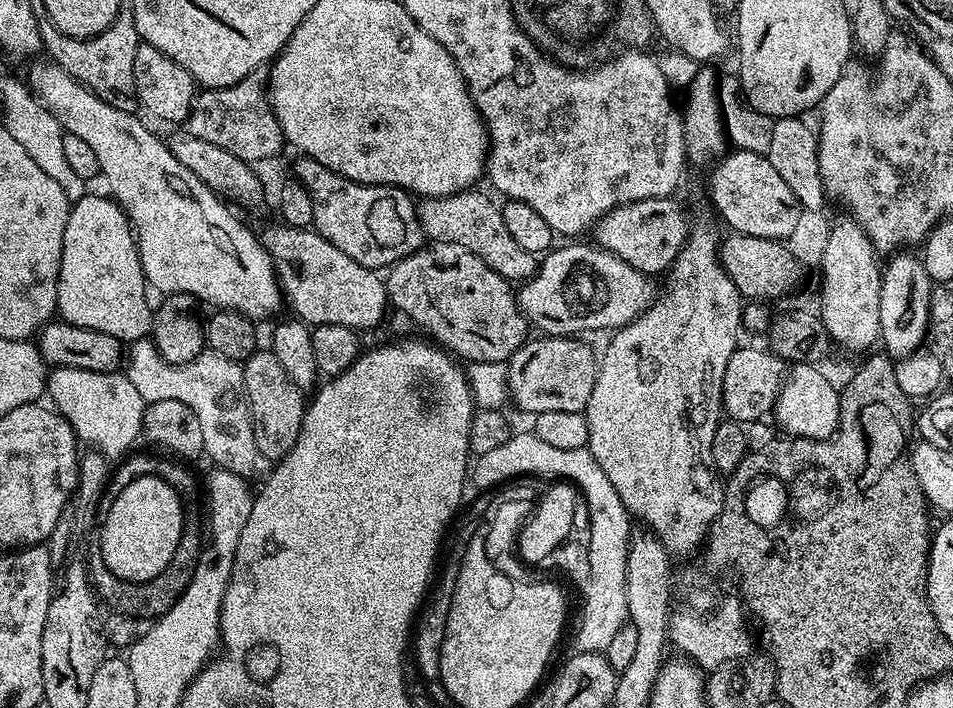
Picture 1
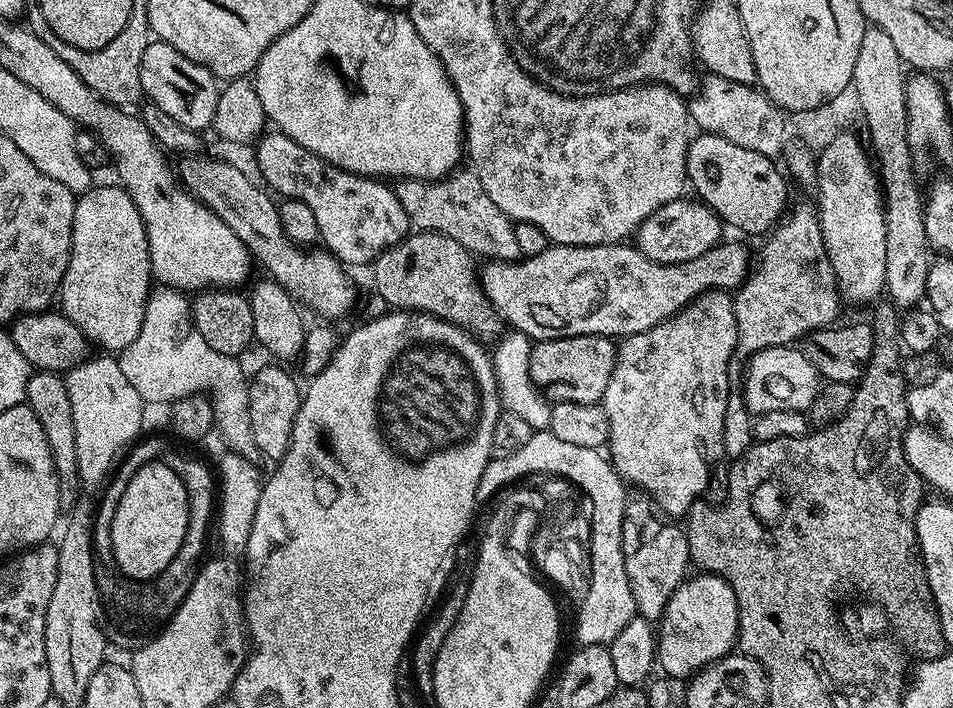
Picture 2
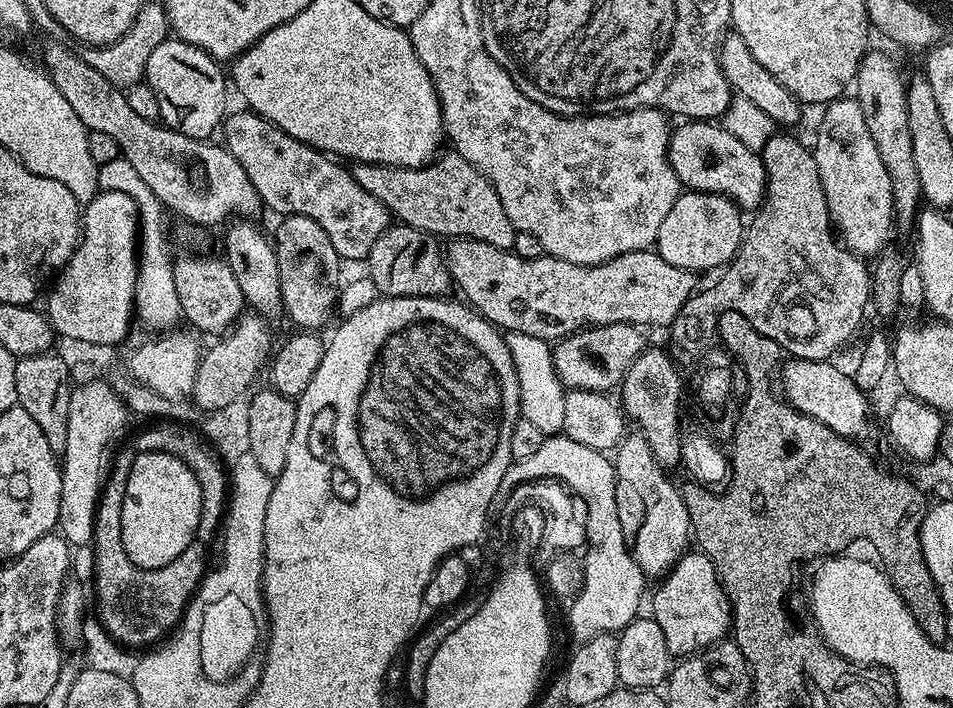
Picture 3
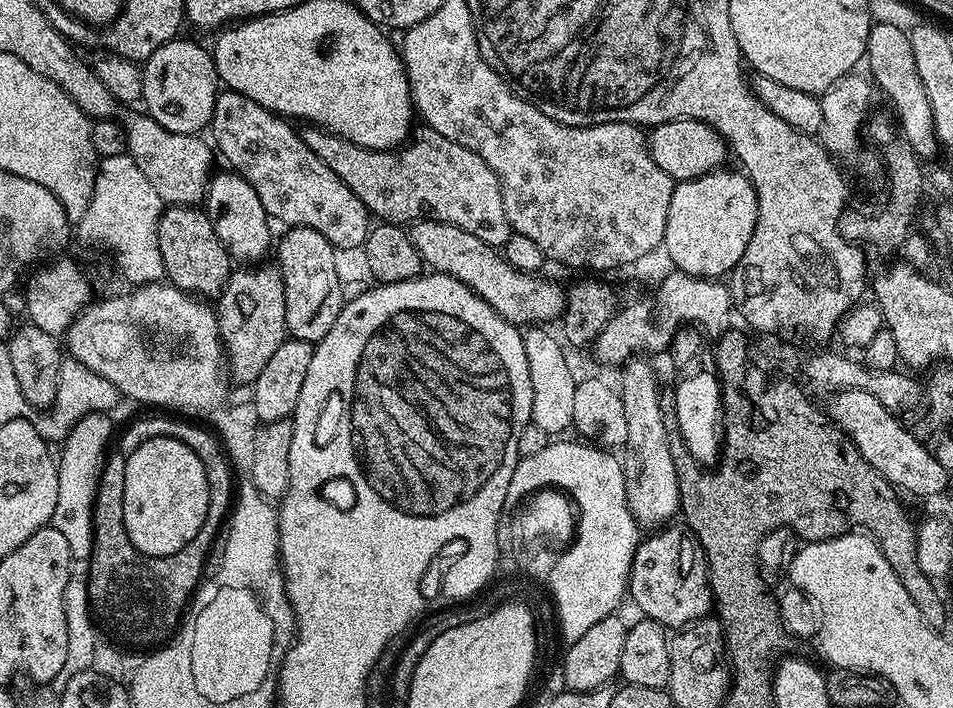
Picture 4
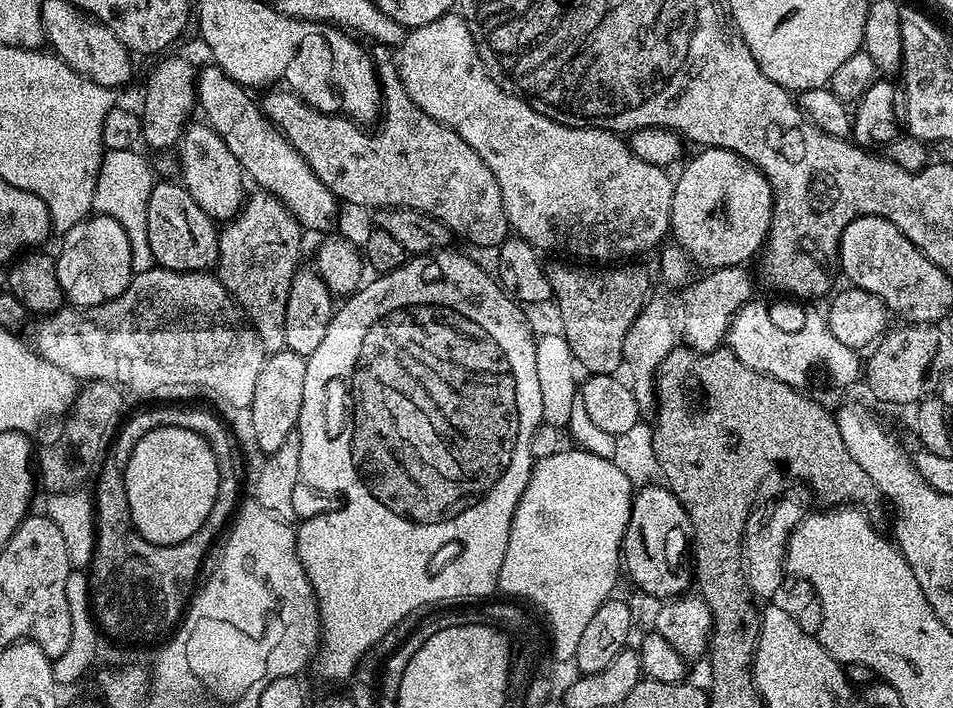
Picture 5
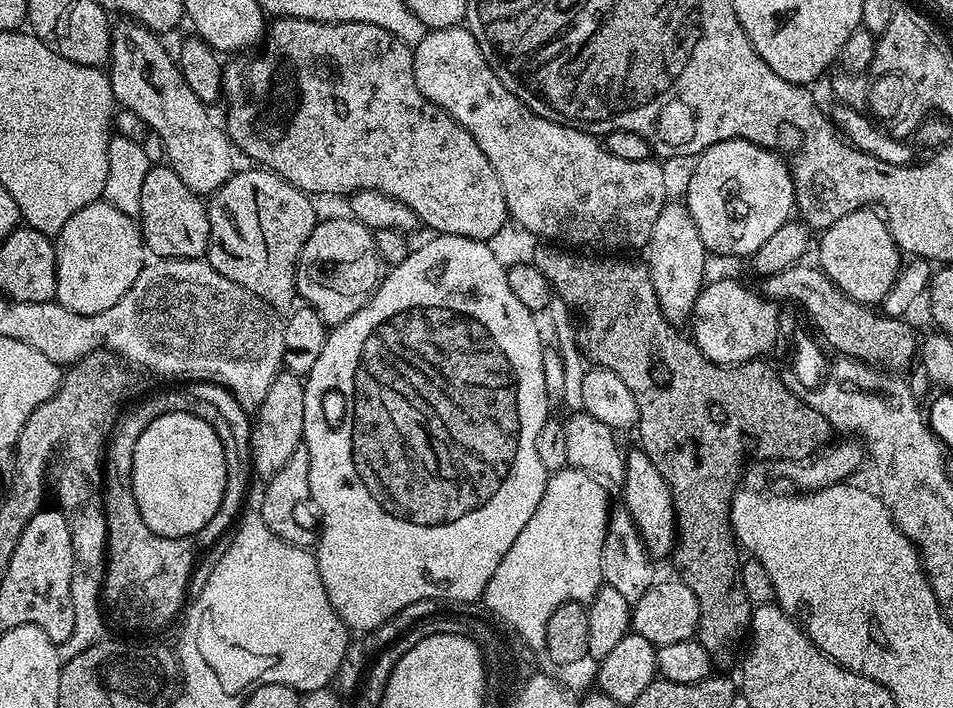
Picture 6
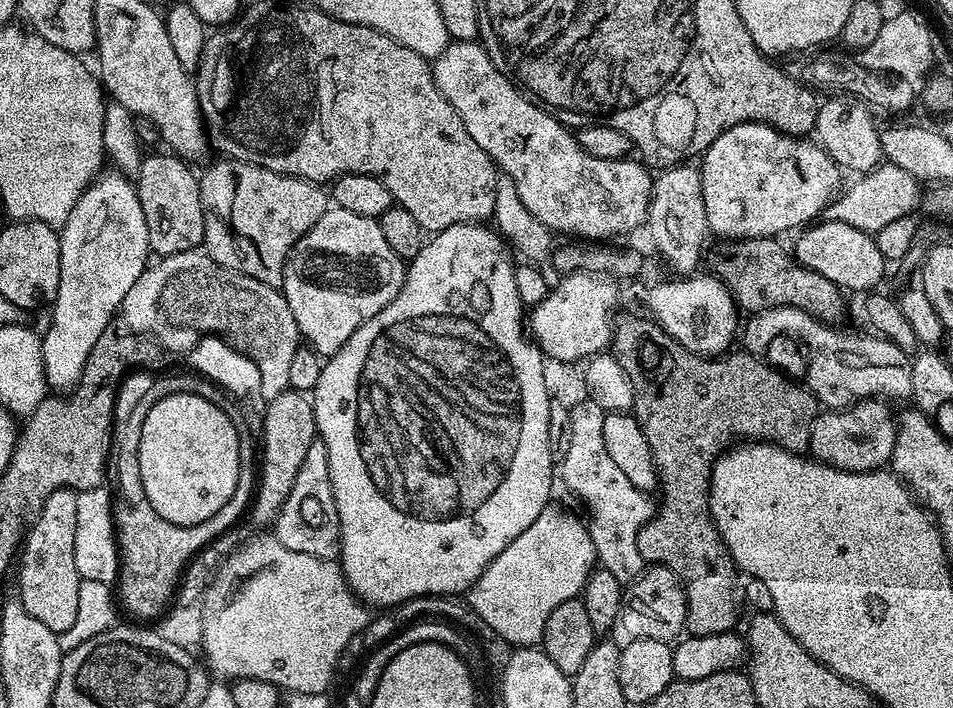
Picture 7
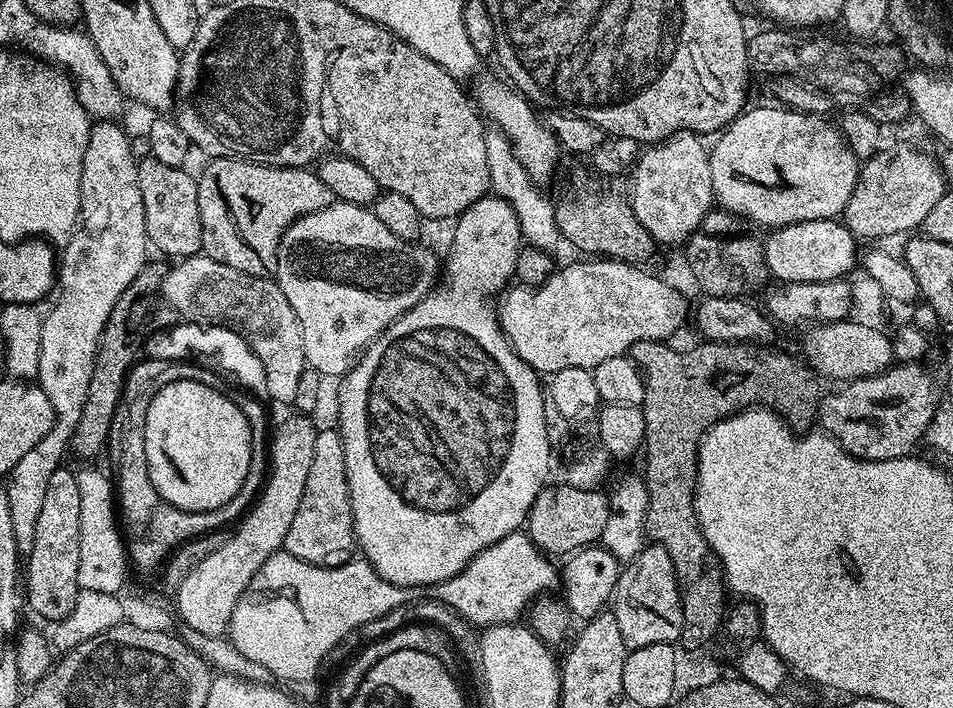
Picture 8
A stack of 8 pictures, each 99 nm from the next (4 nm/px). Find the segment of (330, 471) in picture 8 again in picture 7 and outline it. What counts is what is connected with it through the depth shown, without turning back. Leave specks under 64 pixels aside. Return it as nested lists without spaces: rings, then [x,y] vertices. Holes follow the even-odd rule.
[[[319,439],[310,442],[310,450],[306,450],[298,478],[294,478],[294,486],[275,518],[274,535],[286,550],[298,550],[298,554],[310,554],[323,560],[336,560],[340,555],[340,523],[330,486],[330,458]]]

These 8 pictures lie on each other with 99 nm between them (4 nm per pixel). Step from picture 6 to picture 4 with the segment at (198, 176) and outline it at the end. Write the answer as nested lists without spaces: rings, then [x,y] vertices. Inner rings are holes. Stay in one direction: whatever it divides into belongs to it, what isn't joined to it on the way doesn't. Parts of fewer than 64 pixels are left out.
[[[227,170],[211,177],[208,182],[208,191],[202,201],[203,211],[208,213],[210,226],[214,226],[214,234],[222,242],[222,246],[236,262],[260,262],[269,255],[274,244],[270,218],[262,206],[262,198],[254,194],[254,186],[246,182],[239,172]]]

